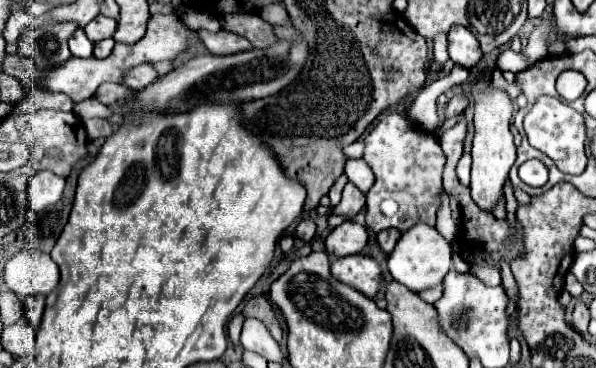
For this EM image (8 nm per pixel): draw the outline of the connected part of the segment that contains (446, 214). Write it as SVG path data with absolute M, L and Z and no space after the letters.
M446 192L440 194L440 206L438 206L438 222L436 222L436 230L448 240L456 240L458 230L456 230L456 222L452 218L452 210L450 210L450 198Z

